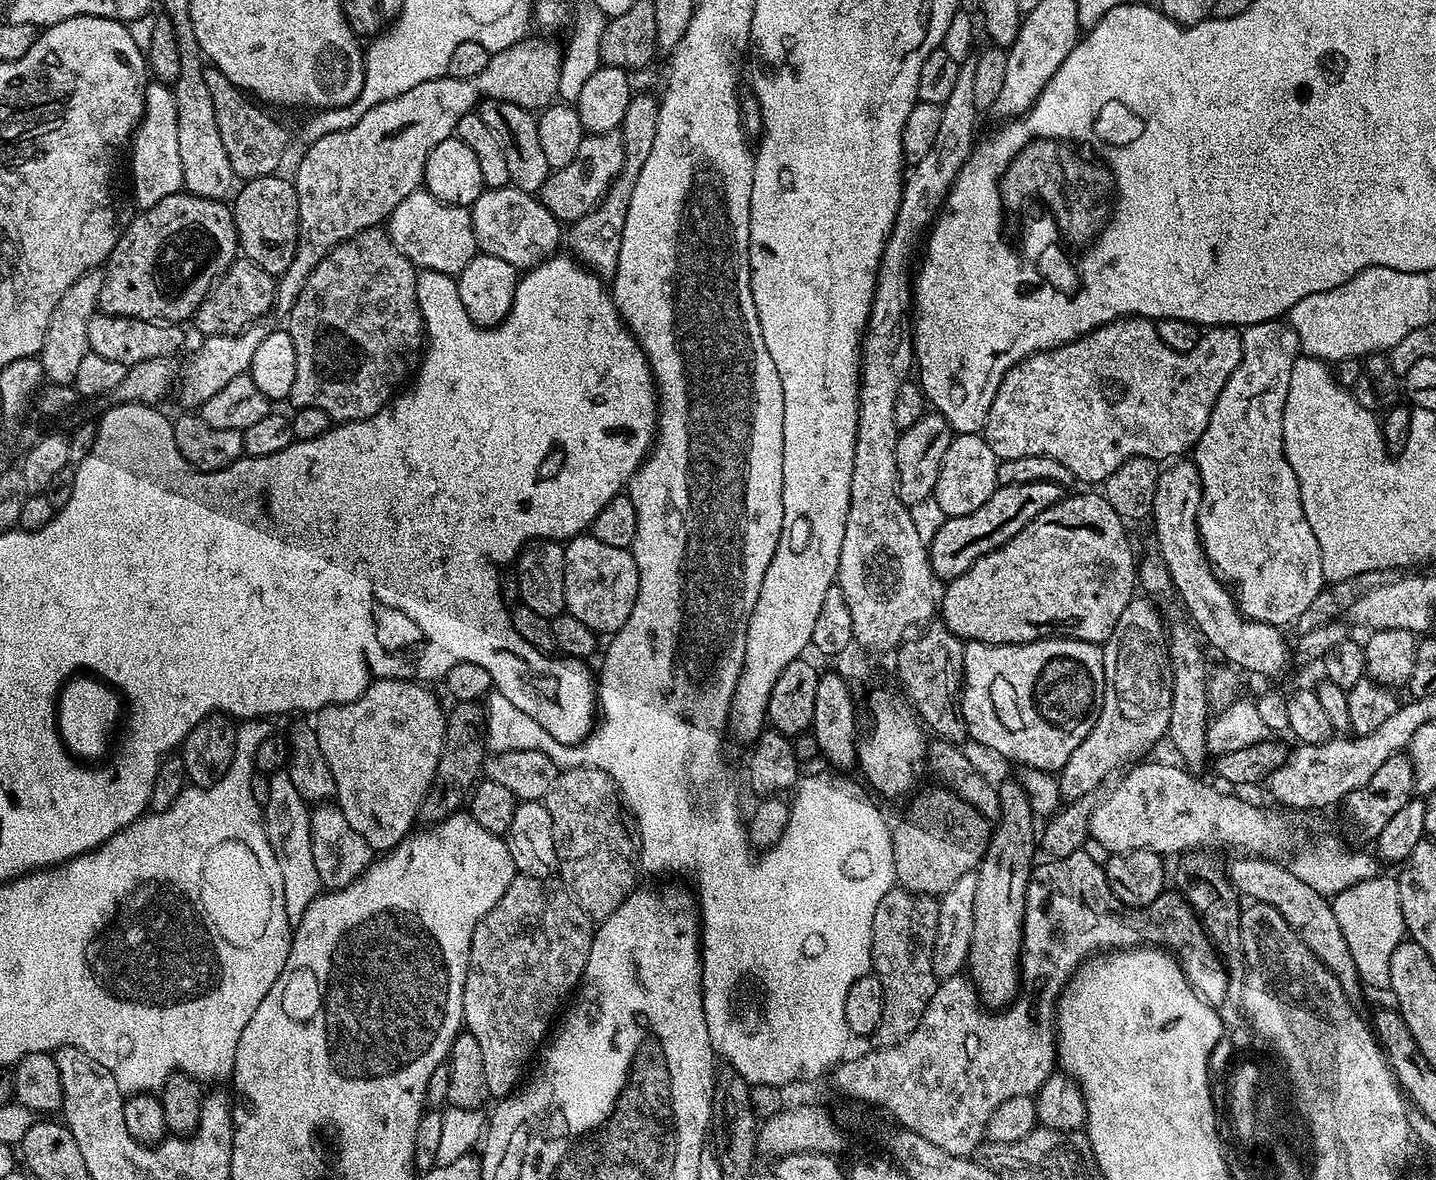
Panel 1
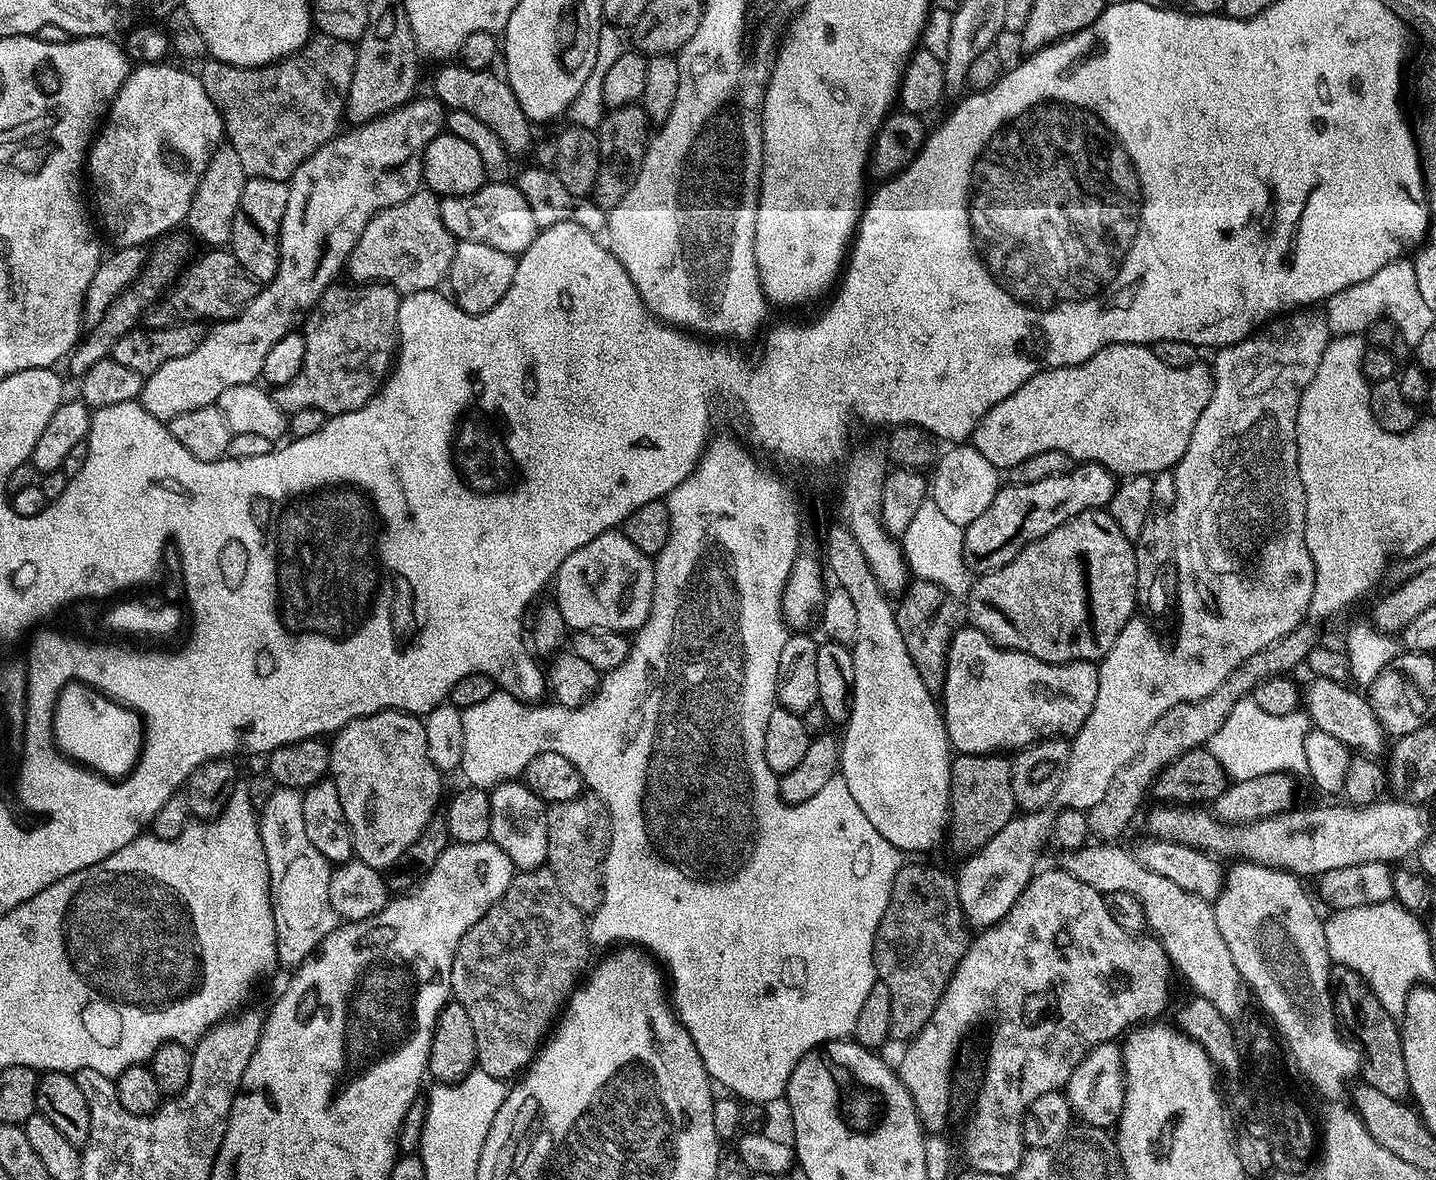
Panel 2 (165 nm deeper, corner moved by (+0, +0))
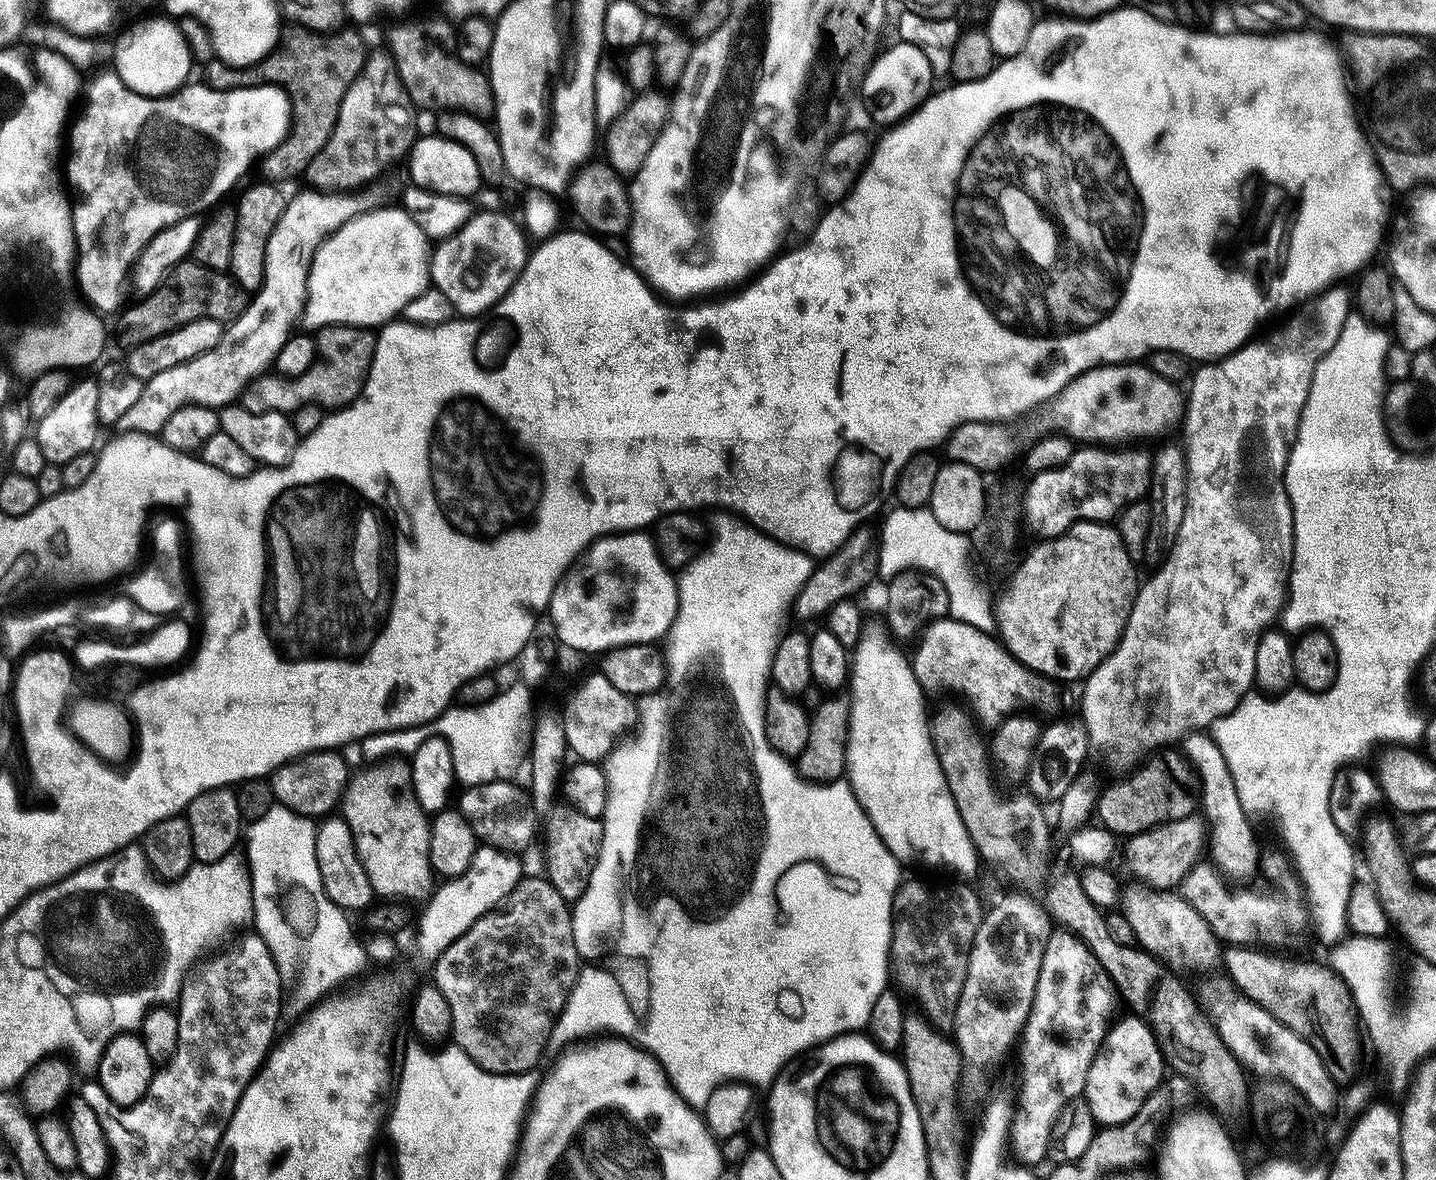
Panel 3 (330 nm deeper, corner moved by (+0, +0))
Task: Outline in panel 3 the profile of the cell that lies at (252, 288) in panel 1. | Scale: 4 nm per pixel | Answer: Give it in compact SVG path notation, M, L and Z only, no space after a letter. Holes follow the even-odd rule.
M191 258L177 264L153 292L141 295L139 299L137 304L129 303L119 313L120 344L124 350L138 346L138 342L150 342L150 338L158 338L158 334L166 334L198 318L234 321L242 315L249 302L244 289L231 275L202 266Z

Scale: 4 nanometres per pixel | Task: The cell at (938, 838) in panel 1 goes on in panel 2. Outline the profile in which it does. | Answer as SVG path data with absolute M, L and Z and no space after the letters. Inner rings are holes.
M1004 754L957 755L952 760L952 785L948 794L950 827L946 836L949 841L952 839L953 850L963 854L986 846L986 842L990 842L990 838L994 838L994 834L998 834L998 830L1002 830L1018 812L1012 789L1012 766Z

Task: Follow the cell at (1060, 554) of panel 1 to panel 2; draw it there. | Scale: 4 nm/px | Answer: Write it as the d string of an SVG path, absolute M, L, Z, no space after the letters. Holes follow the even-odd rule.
M1107 511L1083 512L1074 518L1070 518L1062 526L1050 530L1050 534L1046 534L1040 540L1027 544L1006 566L1002 566L993 572L983 573L968 589L966 603L968 603L967 623L971 627L977 628L982 634L986 634L997 648L1013 652L1025 652L1047 664L1072 664L1075 660L1099 662L1114 646L1122 626L1126 626L1126 622L1133 619L1135 612L1132 611L1137 611L1138 608L1136 602L1136 549L1133 541L1128 540L1126 534L1122 534L1122 530L1118 530L1118 522L1114 522L1114 518L1108 515Z

